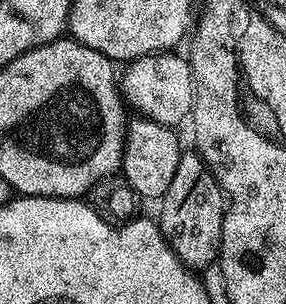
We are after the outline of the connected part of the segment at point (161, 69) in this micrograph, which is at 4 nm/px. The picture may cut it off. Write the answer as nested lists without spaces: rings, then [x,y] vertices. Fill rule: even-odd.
[[[169,51],[155,52],[153,56],[141,56],[139,60],[129,61],[126,73],[120,76],[120,92],[125,103],[131,109],[135,108],[139,117],[152,120],[158,124],[177,126],[182,119],[191,115],[194,107],[194,76],[190,73],[190,65],[185,59],[182,60],[178,54],[171,54]]]

